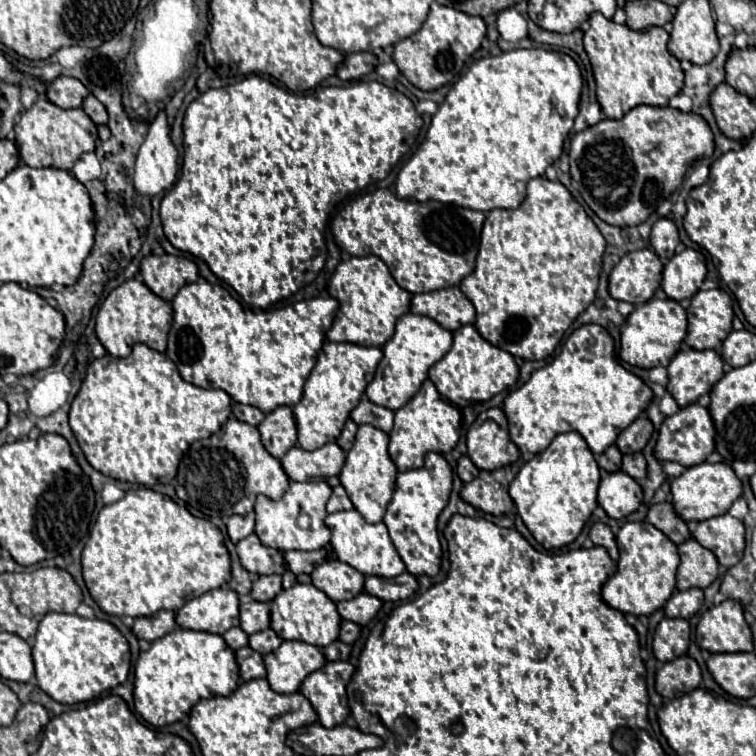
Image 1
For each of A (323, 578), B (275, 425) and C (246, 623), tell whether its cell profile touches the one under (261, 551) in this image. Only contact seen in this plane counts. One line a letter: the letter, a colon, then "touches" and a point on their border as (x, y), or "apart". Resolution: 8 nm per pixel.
A: apart
B: apart
C: apart

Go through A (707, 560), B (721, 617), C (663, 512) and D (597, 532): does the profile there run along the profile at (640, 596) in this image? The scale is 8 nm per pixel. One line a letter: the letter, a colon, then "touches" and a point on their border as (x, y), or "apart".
A: touches (677, 566)
B: apart
C: touches (661, 531)
D: touches (617, 548)

